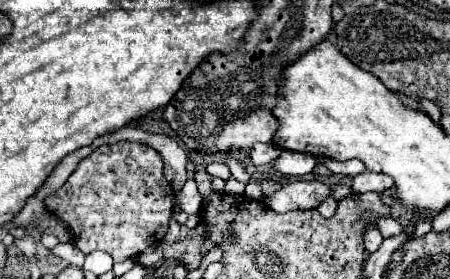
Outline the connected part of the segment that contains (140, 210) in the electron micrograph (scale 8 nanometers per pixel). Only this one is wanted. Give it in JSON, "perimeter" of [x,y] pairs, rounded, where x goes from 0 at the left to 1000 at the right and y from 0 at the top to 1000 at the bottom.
{"perimeter":[[[284,505],[218,527],[200,563],[178,577],[164,627],[156,627],[156,642],[129,685],[120,685],[98,713],[102,749],[151,806],[167,849],[164,875],[171,889],[187,900],[193,896],[189,885],[198,885],[198,867],[213,867],[218,892],[253,907],[258,935],[298,928],[324,885],[347,878],[364,857],[382,771],[382,728],[387,728],[387,685],[360,620],[356,548],[329,520],[284,513]]]}

